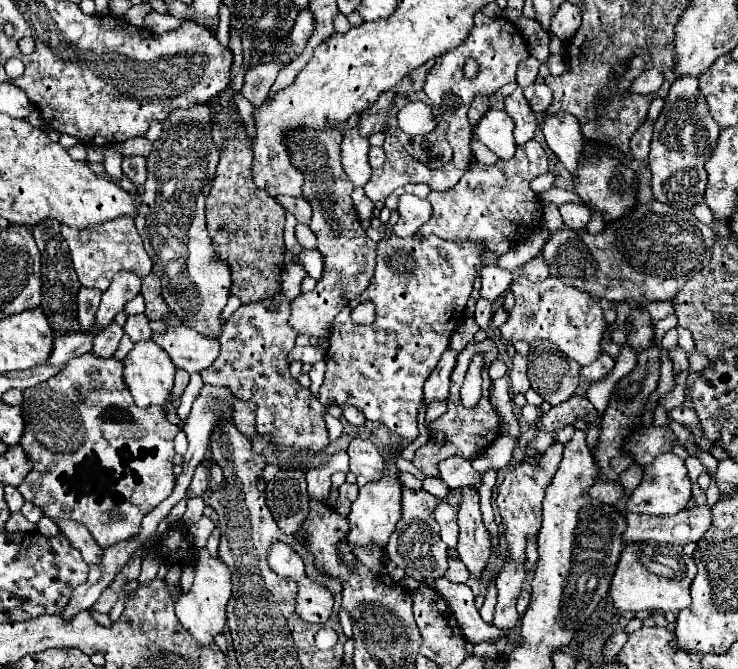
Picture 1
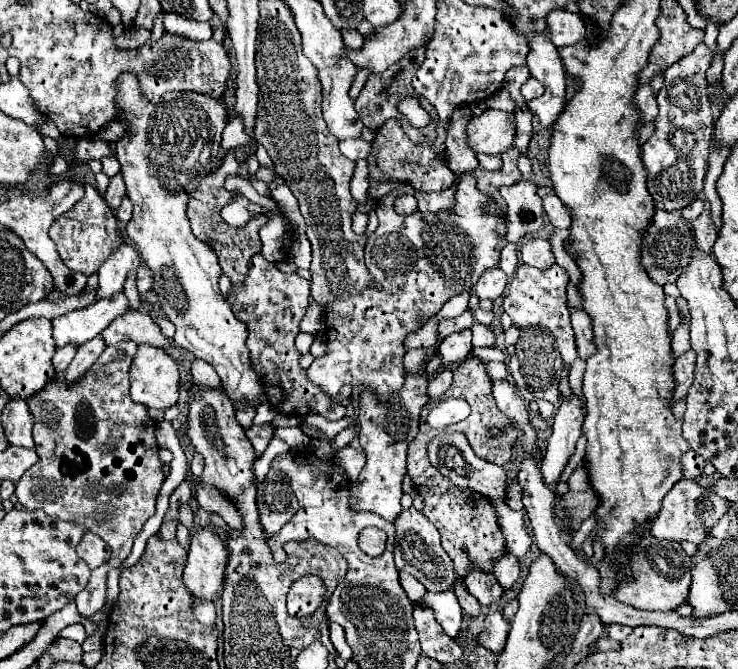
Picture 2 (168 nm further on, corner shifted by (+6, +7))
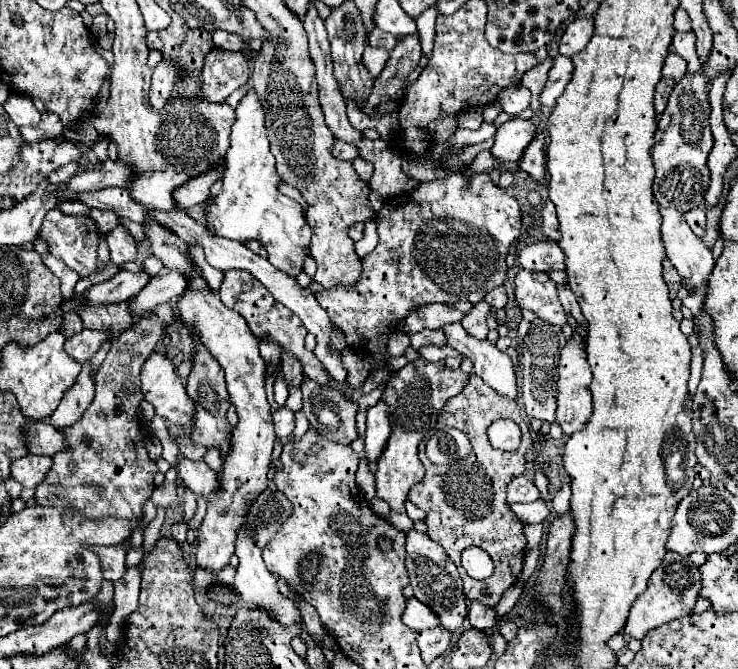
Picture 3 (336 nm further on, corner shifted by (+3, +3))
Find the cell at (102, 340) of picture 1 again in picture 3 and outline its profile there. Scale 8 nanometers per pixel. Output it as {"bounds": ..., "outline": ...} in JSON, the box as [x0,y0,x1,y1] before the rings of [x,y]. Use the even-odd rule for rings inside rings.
{"bounds":[51,360,95,428],"outline":[[[87,360],[81,368],[81,374],[77,376],[77,382],[73,384],[73,388],[69,388],[69,392],[65,392],[61,404],[53,412],[51,424],[55,428],[65,428],[69,424],[75,424],[93,400],[93,394],[95,394],[93,386],[95,386],[93,368],[91,368],[91,362]]]}

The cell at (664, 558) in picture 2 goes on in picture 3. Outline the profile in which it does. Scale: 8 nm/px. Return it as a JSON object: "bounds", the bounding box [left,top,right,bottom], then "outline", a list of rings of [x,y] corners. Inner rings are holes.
{"bounds":[621,552,701,640],"outline":[[[667,552],[661,566],[649,578],[649,588],[645,590],[645,594],[633,602],[629,618],[627,618],[621,632],[627,638],[639,638],[641,640],[645,636],[645,632],[649,632],[651,628],[657,628],[665,622],[671,622],[675,618],[691,614],[691,610],[699,598],[699,588],[701,588],[699,568],[689,558],[683,558],[677,552]]]}

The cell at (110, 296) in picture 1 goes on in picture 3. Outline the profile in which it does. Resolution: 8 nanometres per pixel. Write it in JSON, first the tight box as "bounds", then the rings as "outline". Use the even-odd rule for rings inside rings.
{"bounds":[107,226,137,270],"outline":[[[123,226],[107,232],[107,244],[111,250],[111,264],[115,264],[119,270],[123,268],[123,264],[137,260],[137,244]]]}

